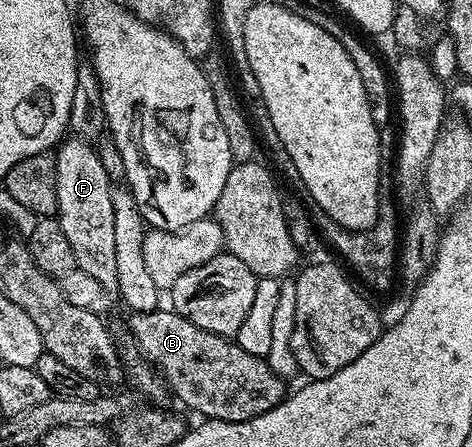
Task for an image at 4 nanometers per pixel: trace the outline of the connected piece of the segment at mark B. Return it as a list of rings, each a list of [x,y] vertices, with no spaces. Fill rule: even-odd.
[[[158,308],[146,314],[133,314],[129,330],[137,341],[140,357],[157,370],[164,379],[170,395],[177,397],[185,406],[190,406],[202,419],[218,418],[224,422],[251,420],[271,408],[275,408],[286,397],[286,383],[278,376],[268,362],[259,356],[251,356],[239,348],[236,341],[220,338],[218,334],[203,332],[189,320],[179,316],[172,308]]]

